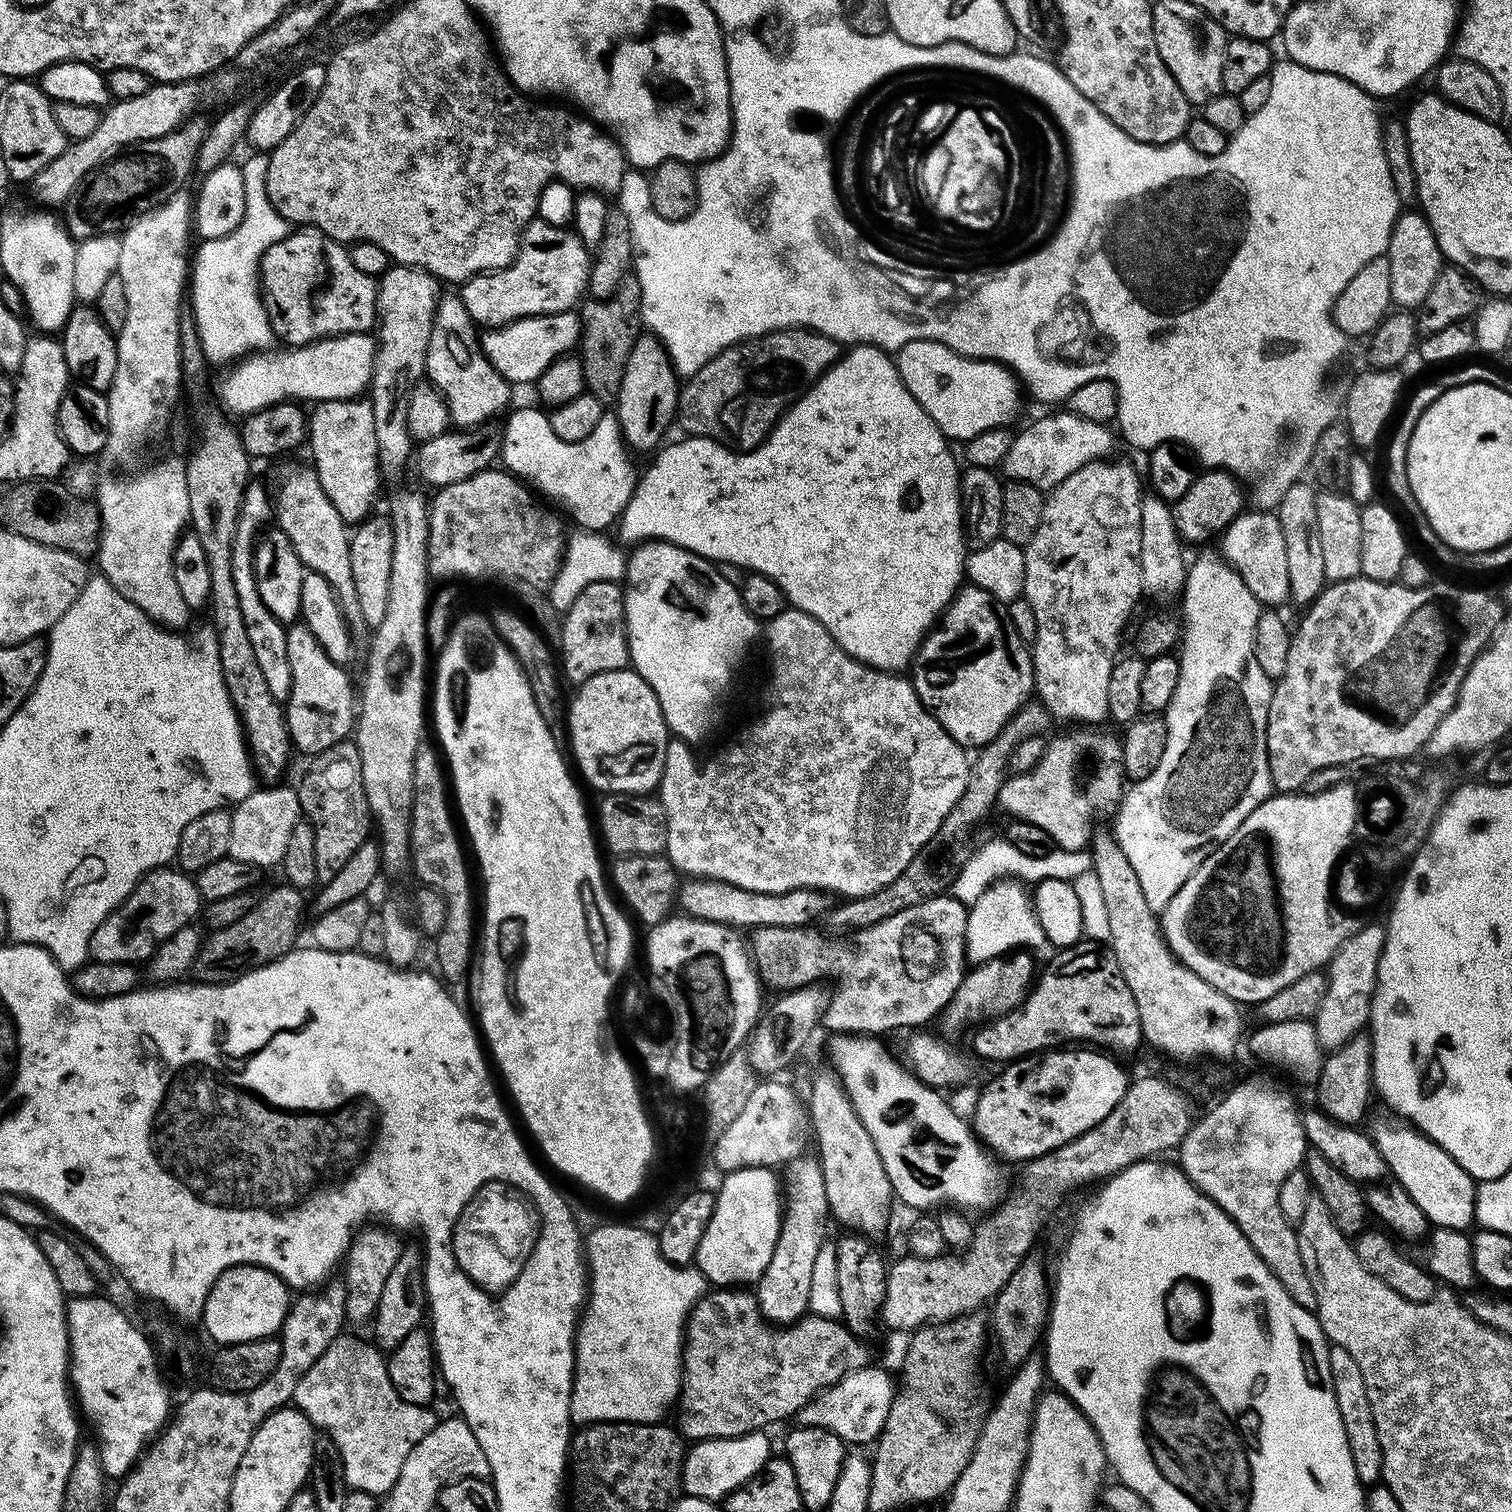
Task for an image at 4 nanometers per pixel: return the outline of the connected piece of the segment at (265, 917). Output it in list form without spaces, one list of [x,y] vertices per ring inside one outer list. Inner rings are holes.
[[[280,882],[277,888],[257,899],[250,914],[230,926],[215,929],[212,937],[203,941],[198,958],[192,964],[195,979],[206,984],[226,984],[253,972],[255,968],[273,964],[293,951],[298,944],[296,935],[300,932],[300,923],[304,920],[304,896],[301,889]]]

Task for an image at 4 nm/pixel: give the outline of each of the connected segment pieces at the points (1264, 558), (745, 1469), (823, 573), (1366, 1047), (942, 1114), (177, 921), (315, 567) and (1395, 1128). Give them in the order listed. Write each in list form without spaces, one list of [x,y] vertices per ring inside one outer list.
[[[1250,510],[1236,517],[1222,533],[1219,551],[1223,559],[1235,568],[1237,574],[1250,586],[1250,594],[1264,606],[1288,604],[1290,574],[1286,574],[1286,538],[1282,538],[1282,526],[1275,511]]]
[[[763,1431],[731,1436],[725,1440],[702,1440],[693,1443],[684,1454],[684,1469],[680,1472],[683,1491],[713,1502],[723,1501],[734,1489],[742,1488],[757,1476],[773,1455]]]
[[[870,344],[849,347],[776,421],[772,431],[756,448],[733,450],[718,440],[707,440],[705,436],[680,439],[684,440],[677,444],[665,443],[651,457],[652,465],[645,472],[643,469],[636,481],[636,489],[618,521],[620,536],[628,546],[637,542],[664,540],[667,544],[677,544],[680,548],[703,556],[705,560],[732,562],[743,570],[766,574],[782,589],[791,607],[800,608],[822,622],[834,642],[838,642],[838,646],[842,646],[842,650],[846,650],[846,654],[850,654],[855,660],[869,664],[881,672],[899,673],[911,665],[925,635],[932,631],[944,615],[944,609],[952,603],[966,576],[964,517],[960,507],[962,468],[961,465],[956,465],[956,456],[952,453],[953,445],[948,437],[942,434],[942,430],[938,430],[934,418],[930,418],[930,414],[926,414],[926,410],[922,410],[918,402],[914,402],[914,392],[906,390],[896,369],[895,359],[885,349],[873,348]]]
[[[1357,1034],[1342,1046],[1331,1049],[1323,1057],[1320,1076],[1314,1083],[1314,1089],[1317,1109],[1340,1124],[1359,1125],[1359,1120],[1368,1112],[1368,1099],[1374,1096],[1371,1035]]]
[[[836,1034],[831,1039],[832,1045],[828,1048],[829,1054],[832,1055],[833,1065],[831,1064],[831,1067],[836,1075],[840,1077],[840,1083],[843,1084],[846,1094],[862,1122],[862,1126],[866,1126],[866,1134],[870,1134],[870,1138],[874,1138],[874,1146],[878,1150],[878,1158],[882,1158],[882,1166],[886,1166],[886,1178],[890,1178],[890,1186],[895,1199],[899,1203],[901,1200],[902,1203],[909,1204],[912,1208],[920,1208],[916,1210],[936,1210],[941,1206],[955,1206],[960,1210],[969,1210],[968,1208],[991,1210],[1004,1199],[1006,1195],[1006,1187],[1004,1188],[1005,1165],[989,1149],[981,1145],[976,1138],[976,1133],[972,1131],[969,1121],[965,1117],[963,1120],[958,1113],[952,1112],[951,1106],[940,1097],[943,1095],[937,1089],[929,1088],[927,1084],[917,1080],[899,1059],[896,1061],[894,1057],[888,1056],[887,1050],[884,1049],[883,1039],[873,1038],[867,1034]]]
[[[176,866],[150,870],[134,890],[94,930],[88,954],[98,962],[122,962],[139,965],[147,962],[159,944],[189,927],[202,912],[200,891],[195,879]]]
[[[296,466],[283,476],[278,494],[276,496],[275,493],[274,496],[274,520],[278,522],[279,531],[290,538],[305,569],[321,574],[330,583],[353,639],[358,642],[363,637],[365,639],[368,627],[362,618],[358,594],[355,592],[354,574],[351,573],[348,528],[326,496],[313,467]]]
[[[1380,1120],[1370,1129],[1370,1137],[1376,1144],[1386,1162],[1391,1179],[1403,1186],[1406,1194],[1414,1198],[1418,1210],[1428,1219],[1429,1225],[1436,1228],[1459,1228],[1468,1230],[1473,1226],[1476,1219],[1475,1202],[1477,1181],[1473,1180],[1472,1175],[1466,1170],[1462,1170],[1459,1160],[1450,1155],[1442,1146],[1438,1146],[1428,1136],[1424,1135],[1419,1128],[1407,1122],[1395,1122],[1391,1124],[1388,1120]]]

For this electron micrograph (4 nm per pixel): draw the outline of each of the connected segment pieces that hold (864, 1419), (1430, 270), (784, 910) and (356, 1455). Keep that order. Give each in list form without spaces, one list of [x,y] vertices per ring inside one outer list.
[[[869,1366],[843,1376],[837,1384],[825,1388],[798,1413],[799,1423],[804,1426],[830,1430],[838,1434],[838,1438],[848,1446],[868,1443],[871,1445],[884,1429],[892,1400],[898,1391],[893,1377],[891,1380],[887,1375],[891,1376],[883,1367]]]
[[[1416,210],[1401,211],[1392,228],[1386,255],[1390,262],[1390,294],[1393,305],[1400,310],[1418,309],[1427,295],[1437,291],[1436,279],[1440,276],[1440,267],[1445,267],[1446,264],[1438,246],[1438,238],[1434,238],[1434,230],[1427,218]]]
[[[703,878],[685,879],[678,888],[679,907],[691,910],[690,915],[693,918],[709,920],[715,924],[726,924],[736,930],[751,930],[764,925],[782,926],[783,928],[808,926],[816,922],[812,920],[818,919],[820,915],[821,919],[829,911],[828,900],[829,897],[825,893],[810,888],[799,888],[782,894],[762,894],[735,888],[729,884],[723,884],[720,880]]]
[[[347,1334],[337,1336],[322,1358],[302,1374],[294,1404],[338,1450],[349,1489],[362,1490],[369,1497],[387,1495],[398,1480],[406,1456],[438,1423],[431,1407],[406,1402],[394,1390],[381,1349],[367,1348]]]

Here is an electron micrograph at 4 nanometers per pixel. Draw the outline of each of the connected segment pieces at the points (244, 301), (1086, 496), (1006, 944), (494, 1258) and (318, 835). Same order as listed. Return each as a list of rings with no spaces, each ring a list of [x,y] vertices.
[[[252,154],[248,161],[242,164],[242,183],[246,189],[246,214],[242,214],[242,222],[230,234],[222,238],[203,241],[190,264],[190,280],[196,283],[196,297],[192,300],[190,311],[196,320],[196,329],[200,345],[204,351],[209,365],[228,364],[248,358],[251,352],[260,352],[274,344],[272,323],[268,320],[268,309],[264,306],[262,285],[260,283],[260,260],[274,246],[274,242],[282,242],[290,231],[290,222],[274,210],[270,198],[266,194],[266,170],[268,169],[268,156]]]
[[[1102,459],[1090,462],[1086,466],[1082,466],[1078,470],[1074,470],[1074,474],[1070,474],[1070,478],[1066,478],[1062,483],[1056,488],[1051,489],[1047,493],[1044,509],[1042,510],[1042,522],[1038,526],[1038,530],[1034,530],[1034,538],[1030,543],[1023,545],[1024,549],[1024,561],[1026,562],[1026,574],[1024,575],[1024,590],[1022,593],[1023,599],[1030,602],[1030,606],[1034,610],[1034,619],[1038,621],[1038,630],[1036,631],[1035,640],[1031,641],[1030,651],[1032,654],[1032,679],[1034,681],[1034,692],[1038,697],[1041,704],[1048,709],[1049,714],[1052,716],[1053,721],[1059,722],[1059,720],[1069,720],[1069,725],[1072,726],[1100,726],[1103,720],[1107,721],[1109,719],[1108,715],[1108,703],[1106,702],[1106,689],[1110,686],[1110,670],[1116,665],[1118,659],[1118,653],[1116,651],[1120,648],[1120,635],[1124,632],[1124,627],[1128,624],[1128,619],[1132,616],[1132,611],[1136,608],[1136,603],[1142,599],[1142,593],[1144,591],[1142,582],[1142,566],[1139,565],[1139,551],[1141,549],[1141,517],[1142,517],[1142,506],[1140,505],[1140,500],[1142,497],[1142,489],[1140,490],[1140,480],[1142,484],[1142,476],[1136,473],[1136,468],[1132,464],[1127,464],[1124,460],[1116,459]]]
[[[1001,878],[986,889],[982,898],[968,908],[966,922],[966,942],[964,950],[973,965],[985,964],[988,960],[999,960],[1013,950],[1030,950],[1033,957],[1039,958],[1050,945],[1044,935],[1044,927],[1036,916],[1033,901],[1024,893],[1025,885],[1013,878]]]
[[[500,1180],[484,1183],[463,1207],[452,1230],[452,1253],[461,1272],[489,1295],[506,1292],[523,1275],[525,1262],[540,1236],[535,1205]]]
[[[351,739],[322,750],[307,761],[308,769],[298,783],[300,810],[303,819],[314,829],[314,859],[318,862],[317,881],[334,878],[362,842],[370,839],[374,821],[368,809],[366,790],[362,786],[362,758],[358,758],[358,746]]]

